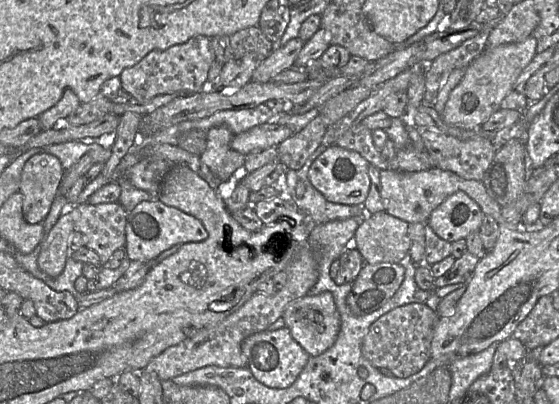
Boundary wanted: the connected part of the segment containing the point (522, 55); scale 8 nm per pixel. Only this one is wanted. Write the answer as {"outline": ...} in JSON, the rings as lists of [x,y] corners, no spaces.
{"outline":[[[531,35],[519,43],[486,48],[471,62],[459,84],[452,90],[441,118],[448,125],[481,129],[490,116],[501,109],[501,102],[512,90],[523,69],[537,54],[537,41]]]}

